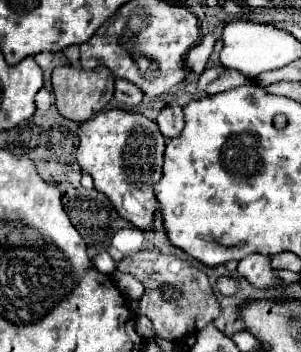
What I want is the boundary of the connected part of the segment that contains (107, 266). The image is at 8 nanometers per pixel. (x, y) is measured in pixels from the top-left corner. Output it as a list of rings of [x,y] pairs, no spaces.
[[[108,252],[96,254],[96,256],[92,258],[92,262],[94,262],[94,266],[96,266],[102,274],[112,274],[112,272],[114,272],[114,268],[116,268],[116,262],[112,260],[112,256],[110,256]]]

